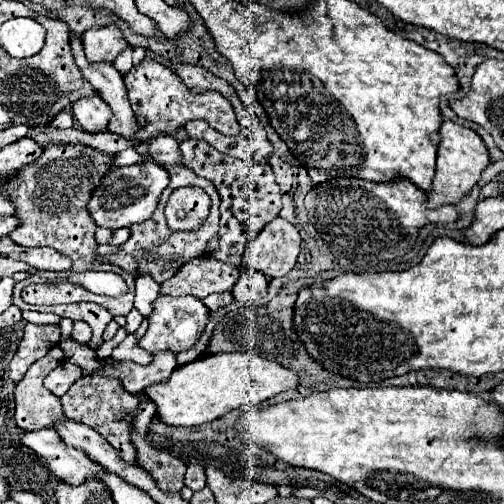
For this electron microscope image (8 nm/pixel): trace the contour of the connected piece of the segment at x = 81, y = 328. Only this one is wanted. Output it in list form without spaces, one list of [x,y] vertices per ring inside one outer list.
[[[77,320],[75,326],[73,326],[73,334],[71,334],[71,336],[73,336],[77,342],[87,344],[87,342],[91,340],[91,328],[89,328],[89,324],[83,322],[83,320]]]

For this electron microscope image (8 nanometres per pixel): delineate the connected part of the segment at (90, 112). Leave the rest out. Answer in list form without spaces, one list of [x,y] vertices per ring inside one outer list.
[[[95,92],[93,96],[85,96],[81,100],[75,100],[71,104],[71,110],[77,122],[81,124],[81,128],[87,132],[101,132],[109,124],[111,112],[107,112],[107,102],[101,98],[99,92]]]

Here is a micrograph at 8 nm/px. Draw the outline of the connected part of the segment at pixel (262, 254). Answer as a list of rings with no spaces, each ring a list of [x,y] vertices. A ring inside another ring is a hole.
[[[275,218],[251,240],[245,252],[245,266],[263,272],[267,278],[285,276],[293,270],[301,248],[301,236],[287,220]]]

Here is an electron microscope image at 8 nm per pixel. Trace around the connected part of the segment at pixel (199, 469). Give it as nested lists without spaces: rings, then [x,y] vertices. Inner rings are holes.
[[[189,464],[185,472],[185,486],[193,492],[205,488],[205,468],[199,464]]]

